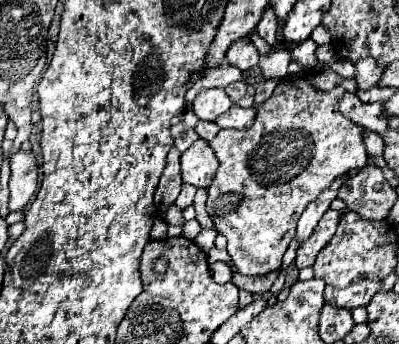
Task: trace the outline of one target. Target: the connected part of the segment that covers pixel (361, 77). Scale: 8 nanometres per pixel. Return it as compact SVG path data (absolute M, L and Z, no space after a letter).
M363 58L355 62L355 82L357 88L361 90L369 90L373 86L377 86L377 80L381 80L381 72L383 68L377 66L377 62L373 58Z

